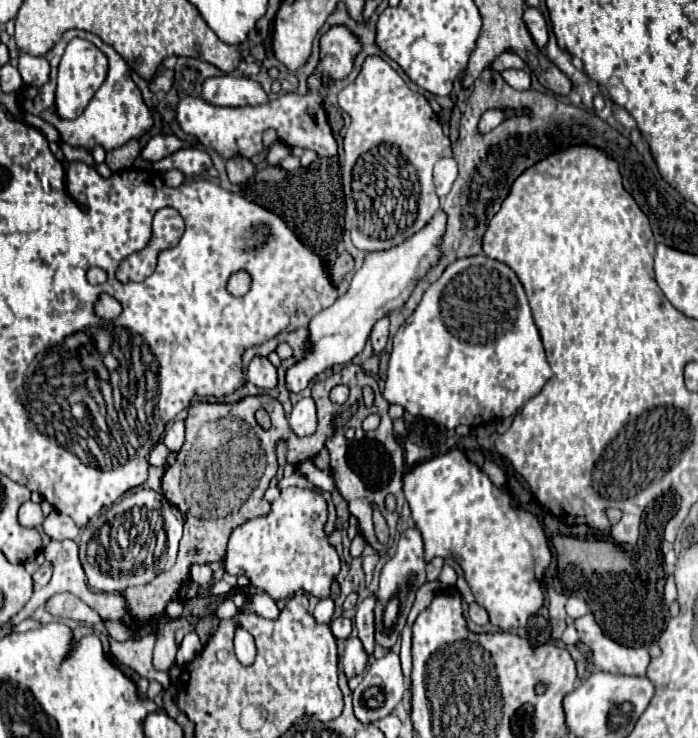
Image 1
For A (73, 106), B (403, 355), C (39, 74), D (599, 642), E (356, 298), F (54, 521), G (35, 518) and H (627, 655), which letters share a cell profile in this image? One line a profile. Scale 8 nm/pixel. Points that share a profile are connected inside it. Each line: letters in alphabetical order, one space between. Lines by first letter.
A
B
C
D H
E
F
G

